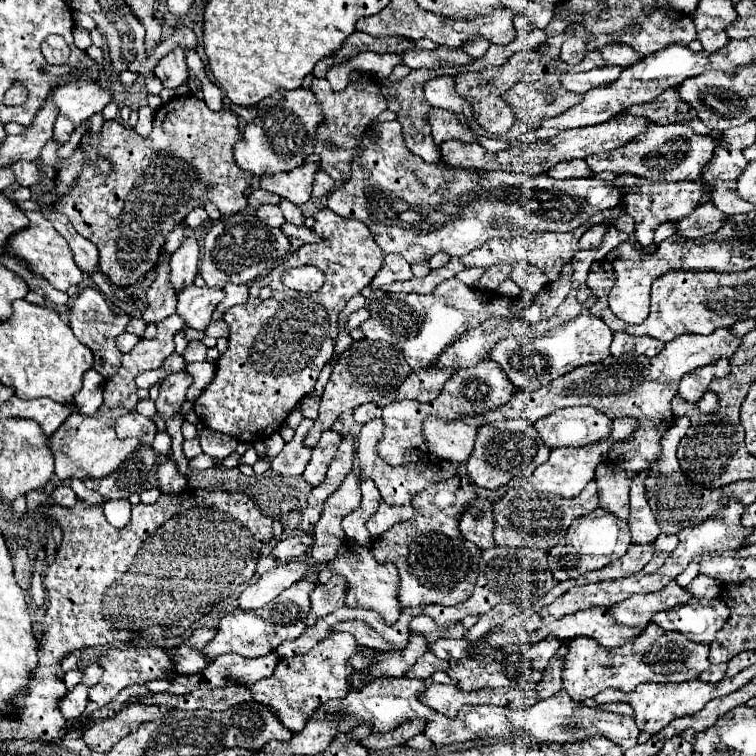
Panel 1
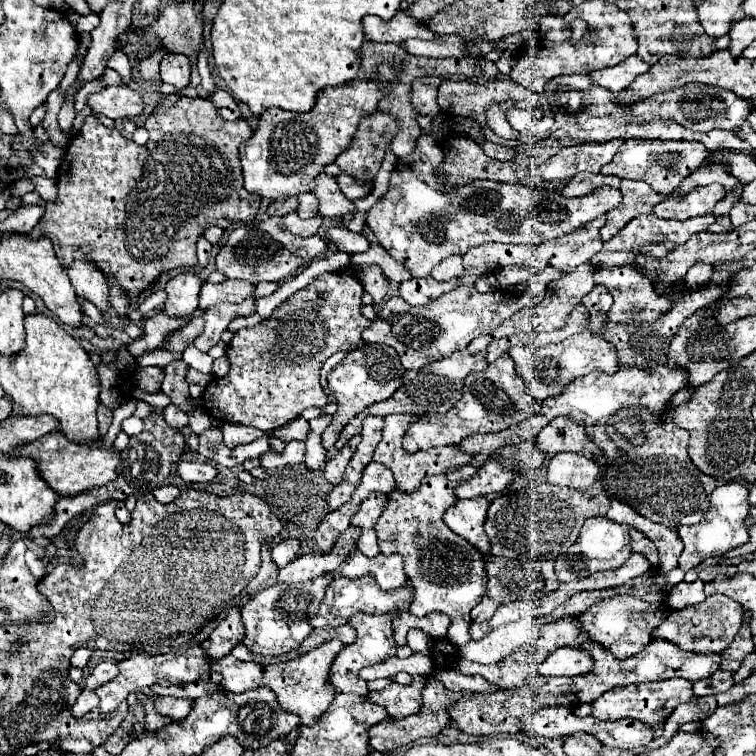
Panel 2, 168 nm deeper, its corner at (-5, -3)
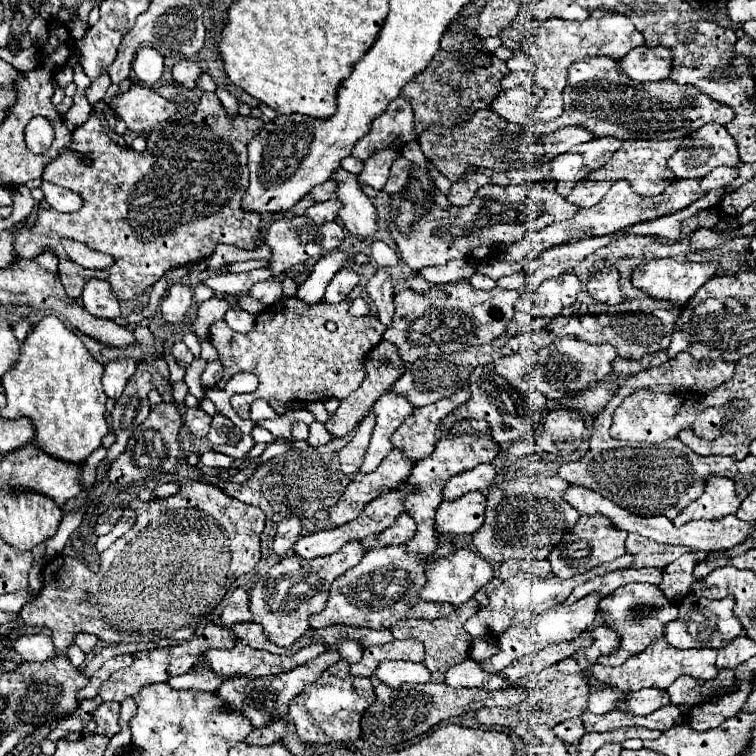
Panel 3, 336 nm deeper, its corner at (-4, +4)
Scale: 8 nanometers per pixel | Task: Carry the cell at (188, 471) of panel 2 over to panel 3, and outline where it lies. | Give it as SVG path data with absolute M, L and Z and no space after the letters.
M205 451L201 457L199 457L201 465L205 467L215 467L215 469L227 469L233 465L233 459L223 455L223 453L217 453L217 451Z

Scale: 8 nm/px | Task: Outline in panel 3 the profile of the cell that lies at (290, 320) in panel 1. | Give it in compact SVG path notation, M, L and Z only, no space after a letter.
M283 297L279 303L269 305L261 315L257 315L255 325L247 333L237 333L227 323L217 321L211 327L211 345L221 353L221 365L223 365L223 377L217 383L217 387L225 387L229 377L235 373L253 373L259 379L259 385L253 393L241 393L231 397L231 407L237 411L239 417L249 419L251 417L251 403L257 399L263 401L279 401L279 403L291 403L291 401L321 401L321 399L345 399L351 391L355 391L363 377L365 371L361 367L361 361L369 353L373 345L381 341L381 335L385 331L385 325L379 321L375 315L361 315L355 317L349 313L351 301L343 299L341 303L315 303L309 305L297 297Z

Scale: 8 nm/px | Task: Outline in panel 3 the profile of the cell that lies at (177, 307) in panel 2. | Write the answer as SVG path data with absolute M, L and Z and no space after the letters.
M171 285L167 297L161 299L161 315L167 323L181 323L185 313L191 307L191 287L189 285Z

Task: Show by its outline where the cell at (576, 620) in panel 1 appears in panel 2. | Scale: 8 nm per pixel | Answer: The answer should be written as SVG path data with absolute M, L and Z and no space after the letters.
M618 595L594 604L580 618L582 618L582 630L586 630L586 634L592 636L594 642L610 650L618 660L624 660L646 648L646 644L652 640L652 630L664 622L668 612L670 608L664 606L662 602L646 602L634 598L633 595Z

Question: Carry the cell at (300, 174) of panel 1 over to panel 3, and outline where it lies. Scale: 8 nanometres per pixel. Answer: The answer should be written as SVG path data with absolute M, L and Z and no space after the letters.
M337 169L333 173L333 181L337 183L337 201L343 205L337 217L353 235L373 235L377 231L377 211L357 183L357 175Z

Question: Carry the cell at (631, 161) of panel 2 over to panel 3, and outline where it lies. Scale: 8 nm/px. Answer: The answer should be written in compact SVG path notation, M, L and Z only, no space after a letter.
M629 139L629 141L623 141L621 149L613 153L609 163L605 163L605 167L589 173L589 179L595 179L595 181L601 181L601 179L611 179L611 181L627 179L633 185L635 193L647 195L647 197L659 195L659 193L665 191L665 187L669 183L675 181L673 171L669 171L669 167L667 167L667 161L669 161L669 155L673 155L673 151L677 151L679 145L681 145L681 139L667 139L667 141Z

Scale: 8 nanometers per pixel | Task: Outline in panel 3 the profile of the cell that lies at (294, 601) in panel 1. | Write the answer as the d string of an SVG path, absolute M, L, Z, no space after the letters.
M347 543L337 553L317 557L317 559L301 559L297 555L285 557L277 565L269 569L269 573L259 579L249 591L249 609L253 613L253 621L263 627L265 637L281 647L289 647L309 629L309 615L319 613L325 607L329 587L337 575L357 565L365 555L361 543Z

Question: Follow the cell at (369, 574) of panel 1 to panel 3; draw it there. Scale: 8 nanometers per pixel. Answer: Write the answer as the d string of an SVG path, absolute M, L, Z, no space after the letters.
M341 641L335 645L341 659L331 665L313 685L301 691L291 707L289 719L295 723L297 735L305 745L327 745L327 743L349 743L361 737L361 717L371 703L375 703L375 691L369 678L351 675L349 667L357 663L365 651L361 641Z

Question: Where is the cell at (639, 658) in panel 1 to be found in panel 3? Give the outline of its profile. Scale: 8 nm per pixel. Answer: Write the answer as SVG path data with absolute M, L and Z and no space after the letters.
M657 639L657 643L651 643L645 651L641 651L641 655L629 657L619 667L603 667L597 663L591 669L591 679L599 681L603 685L615 685L615 687L629 689L629 691L639 691L643 687L667 689L681 675L691 675L695 679L705 679L705 681L715 679L717 677L715 657L717 657L717 651L697 651L697 649L681 651L681 649L671 647L665 639Z

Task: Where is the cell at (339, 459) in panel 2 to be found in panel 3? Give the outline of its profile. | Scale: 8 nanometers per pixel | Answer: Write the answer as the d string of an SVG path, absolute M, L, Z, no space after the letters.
M373 415L363 417L361 425L355 431L355 437L339 451L339 467L341 467L341 471L345 475L357 473L357 469L359 469L359 465L363 461L365 449L369 445L369 437L371 437L373 425L375 425L375 417Z

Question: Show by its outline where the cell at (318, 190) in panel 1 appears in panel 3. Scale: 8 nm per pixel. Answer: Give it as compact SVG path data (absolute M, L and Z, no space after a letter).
M383 149L363 163L363 171L357 175L361 183L371 185L373 189L383 189L389 179L389 167L397 157L397 149Z

